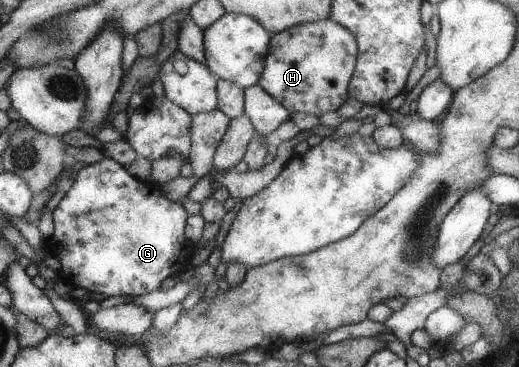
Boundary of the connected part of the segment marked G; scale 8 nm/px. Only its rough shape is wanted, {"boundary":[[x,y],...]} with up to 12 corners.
{"boundary":[[104,157],[53,212],[58,278],[140,297],[193,266],[189,212]]}

